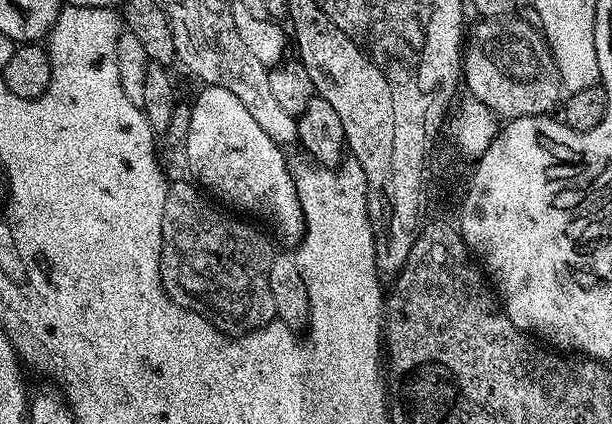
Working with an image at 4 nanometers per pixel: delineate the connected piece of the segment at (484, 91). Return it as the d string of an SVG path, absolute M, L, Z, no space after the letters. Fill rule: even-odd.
M517 18L502 20L481 19L480 24L471 25L462 48L462 84L471 99L485 104L501 121L527 116L547 116L557 111L562 100L562 89L558 78L558 66L554 66L552 52L535 23L527 24Z

